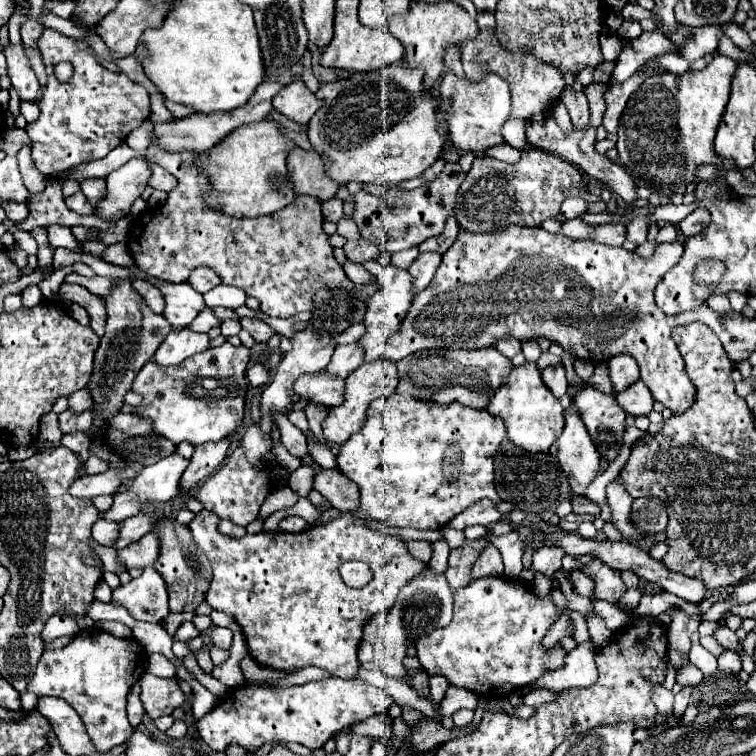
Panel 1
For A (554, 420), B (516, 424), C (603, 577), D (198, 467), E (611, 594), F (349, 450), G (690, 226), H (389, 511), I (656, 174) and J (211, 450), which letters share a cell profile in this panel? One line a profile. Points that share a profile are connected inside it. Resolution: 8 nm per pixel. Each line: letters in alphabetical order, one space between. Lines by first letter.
A B
C E
D J
F H
G
I

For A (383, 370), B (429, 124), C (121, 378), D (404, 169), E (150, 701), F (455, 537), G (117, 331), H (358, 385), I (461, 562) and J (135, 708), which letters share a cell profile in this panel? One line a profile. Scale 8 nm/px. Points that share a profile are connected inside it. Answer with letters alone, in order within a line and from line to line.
A H
B D
C G
E
F
I
J

